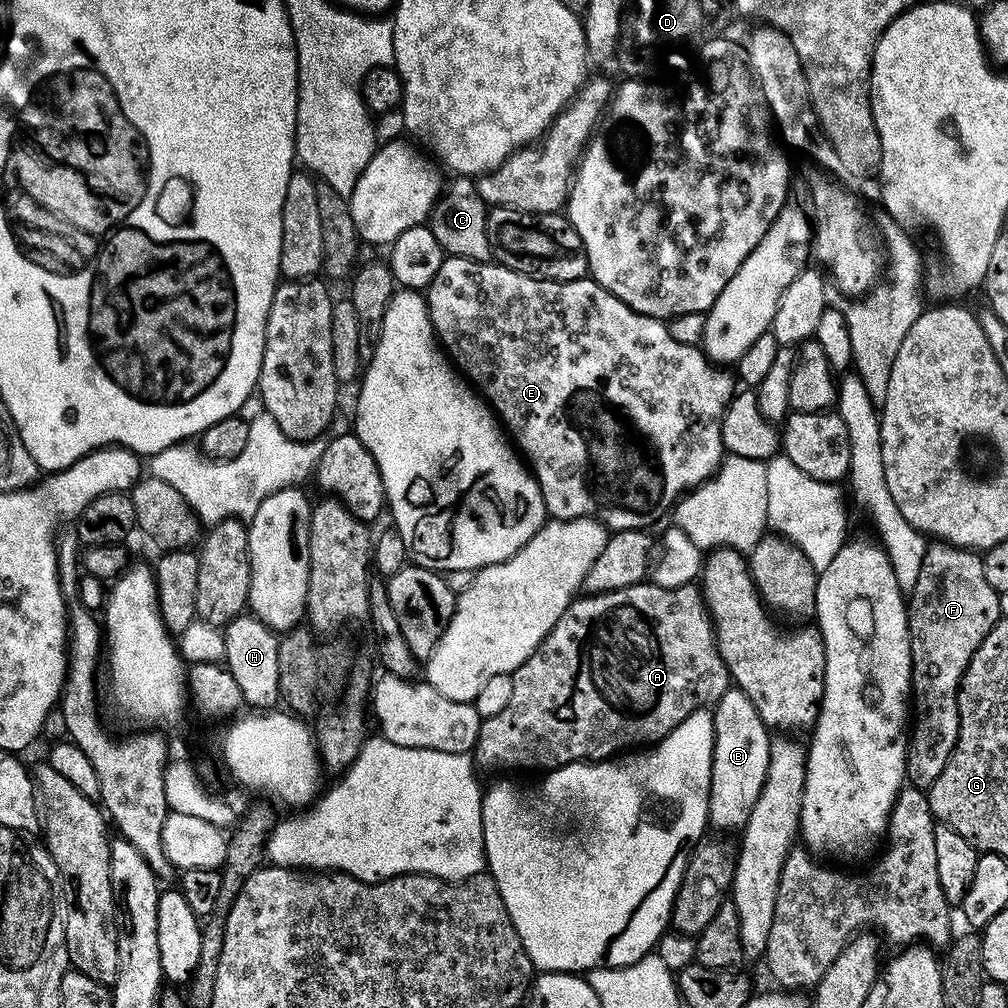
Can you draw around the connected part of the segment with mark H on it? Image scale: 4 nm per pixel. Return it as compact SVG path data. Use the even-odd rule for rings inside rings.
M241 614L223 625L225 642L223 663L234 674L238 690L242 690L244 704L252 710L268 710L275 700L281 699L280 675L278 674L278 650L281 637L265 626L257 616Z

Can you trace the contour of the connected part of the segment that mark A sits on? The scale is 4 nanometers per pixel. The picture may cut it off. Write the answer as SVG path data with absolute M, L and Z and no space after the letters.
M641 582L622 590L584 594L573 599L562 614L562 618L558 618L558 622L546 634L543 642L533 650L530 658L526 658L526 662L522 662L522 666L518 666L515 672L511 673L511 677L514 682L514 695L510 698L510 703L498 714L483 717L478 730L474 760L481 769L484 767L551 770L560 768L563 764L599 762L615 757L625 750L635 749L637 746L651 746L666 734L670 734L691 712L715 705L730 687L730 677L716 645L712 618L704 604L704 593L695 583L683 584L677 588L663 588L651 582Z

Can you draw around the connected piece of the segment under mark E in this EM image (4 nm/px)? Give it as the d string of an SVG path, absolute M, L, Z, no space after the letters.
M448 256L442 266L438 266L438 274L434 274L432 283L426 289L426 299L432 329L436 331L441 349L450 357L451 363L471 381L475 391L486 398L515 447L526 457L530 471L542 490L545 513L551 519L573 520L594 516L617 532L631 528L647 529L652 526L648 524L654 523L664 511L667 513L685 493L696 489L719 471L726 457L720 423L724 421L724 411L737 391L737 381L731 371L717 366L699 347L682 346L682 342L674 342L663 319L635 312L626 306L626 302L607 292L591 278L539 280L536 276L516 272L505 264L457 256Z

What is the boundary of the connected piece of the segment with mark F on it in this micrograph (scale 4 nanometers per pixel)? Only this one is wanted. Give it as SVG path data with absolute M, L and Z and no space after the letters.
M936 542L927 549L927 559L924 559L921 566L921 573L918 574L918 580L915 582L910 595L906 600L908 610L908 629L910 630L910 654L912 655L912 687L910 689L910 704L914 709L914 727L911 729L908 737L908 775L907 783L911 787L927 790L932 787L934 782L938 782L938 774L942 774L942 770L946 766L946 762L950 758L950 754L954 750L954 746L958 742L958 698L956 691L960 685L962 674L966 670L966 666L970 662L970 658L974 658L974 650L978 650L978 646L982 646L982 638L986 638L986 634L990 634L990 630L1000 620L1002 609L1000 609L1001 593L994 590L994 586L990 586L990 582L986 582L986 574L982 571L984 565L981 553L971 548L955 548L953 544Z

